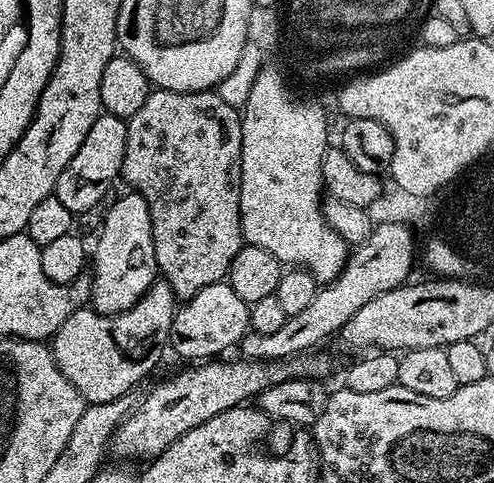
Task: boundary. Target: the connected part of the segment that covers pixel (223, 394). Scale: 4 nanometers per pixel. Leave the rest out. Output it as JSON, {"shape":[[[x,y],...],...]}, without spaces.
{"shape":[[[303,353],[281,361],[222,357],[217,361],[202,361],[197,365],[187,366],[190,368],[187,371],[176,372],[174,379],[166,379],[163,383],[156,384],[143,399],[140,399],[140,406],[122,420],[112,440],[113,454],[118,454],[122,459],[149,461],[155,455],[159,455],[168,445],[175,443],[184,433],[188,433],[188,429],[196,429],[196,425],[204,425],[208,417],[216,417],[216,413],[224,413],[224,409],[243,406],[247,401],[258,396],[261,391],[280,381],[293,378],[322,379],[330,371],[330,359],[326,355],[314,354],[318,353]]]}

